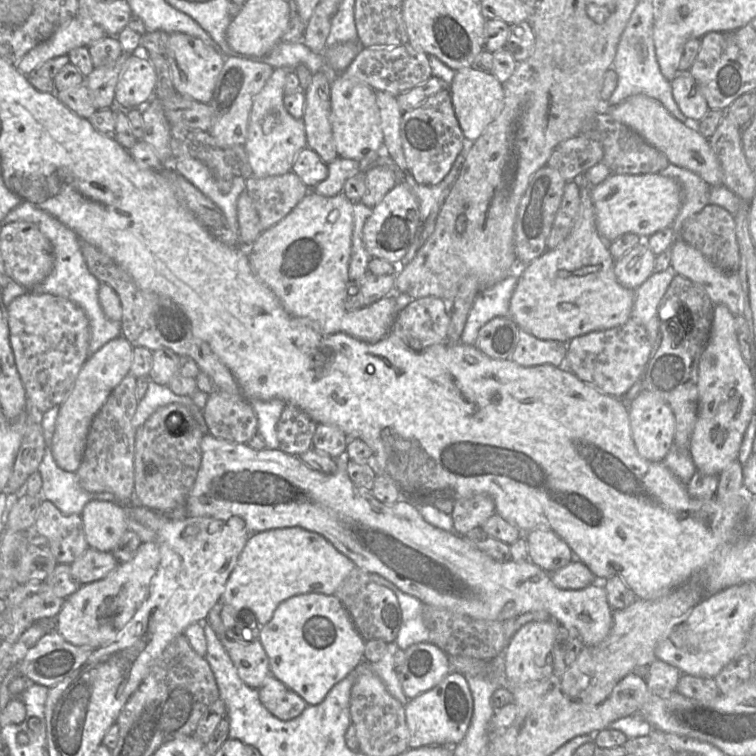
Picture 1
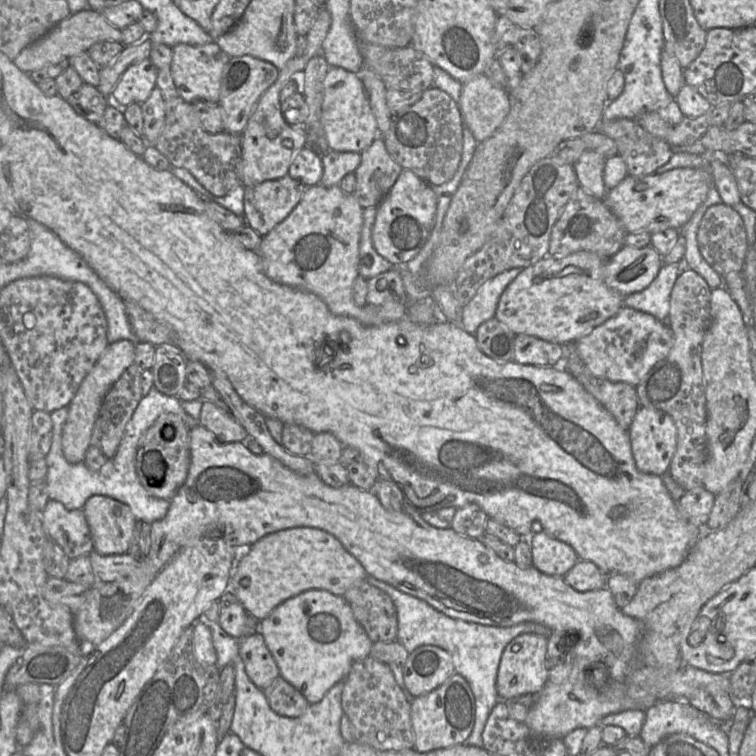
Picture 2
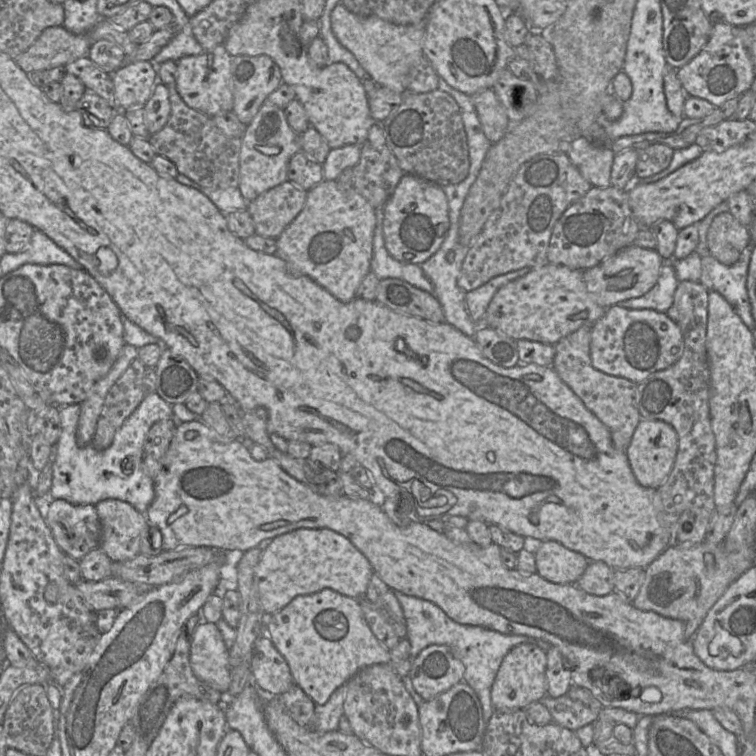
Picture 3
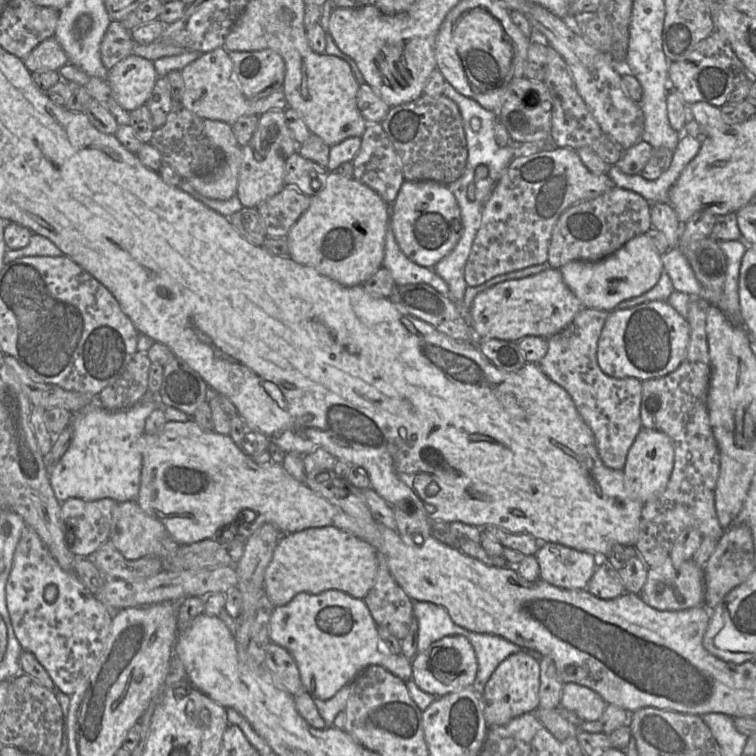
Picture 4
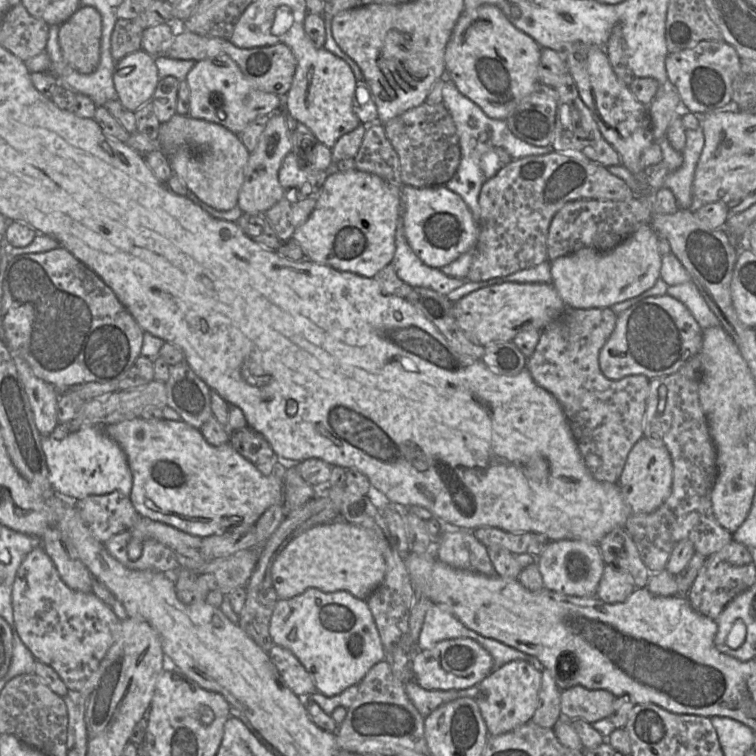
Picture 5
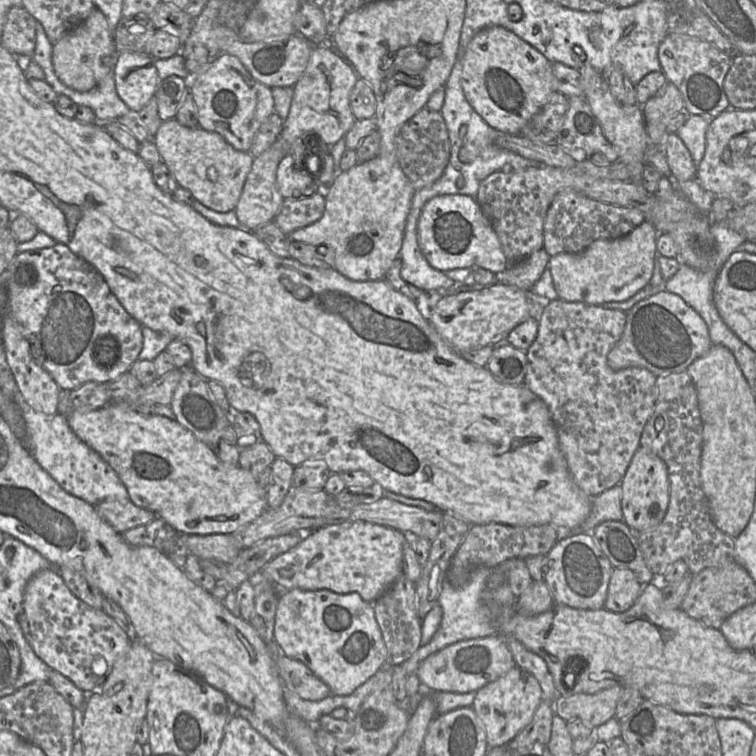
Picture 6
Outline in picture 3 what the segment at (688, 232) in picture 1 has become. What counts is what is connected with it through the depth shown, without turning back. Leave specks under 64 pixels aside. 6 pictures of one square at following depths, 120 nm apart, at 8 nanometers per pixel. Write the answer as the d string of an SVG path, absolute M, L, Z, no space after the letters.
M723 212L713 219L707 231L706 240L709 255L725 266L735 264L741 252L747 246L751 246L749 229L740 224L730 212Z

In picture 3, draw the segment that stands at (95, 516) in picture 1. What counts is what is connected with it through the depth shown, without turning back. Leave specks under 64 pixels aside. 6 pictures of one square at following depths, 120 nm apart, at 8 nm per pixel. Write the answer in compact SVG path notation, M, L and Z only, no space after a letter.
M105 499L96 505L101 523L99 547L112 561L127 561L140 554L144 532L150 527L144 513L119 499Z

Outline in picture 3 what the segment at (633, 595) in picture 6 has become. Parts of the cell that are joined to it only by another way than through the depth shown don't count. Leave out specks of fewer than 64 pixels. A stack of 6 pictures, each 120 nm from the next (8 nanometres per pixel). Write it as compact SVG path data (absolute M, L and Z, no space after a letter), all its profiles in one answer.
M590 561L575 585L592 595L608 595L615 591L614 570L604 562Z

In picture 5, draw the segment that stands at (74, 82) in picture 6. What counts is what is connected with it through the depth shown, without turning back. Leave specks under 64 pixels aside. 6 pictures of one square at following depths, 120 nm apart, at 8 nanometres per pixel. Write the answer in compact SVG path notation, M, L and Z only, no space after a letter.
M81 6L60 25L58 42L65 63L81 74L96 70L100 61L102 18L92 6Z

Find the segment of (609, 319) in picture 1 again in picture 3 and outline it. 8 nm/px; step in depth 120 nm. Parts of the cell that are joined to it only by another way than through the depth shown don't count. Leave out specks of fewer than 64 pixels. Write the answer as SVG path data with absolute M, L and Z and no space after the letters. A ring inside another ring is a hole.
M580 137L571 142L568 157L583 178L594 187L611 186L611 169L614 153L610 147L595 145ZM545 263L525 276L502 286L493 296L482 325L513 340L530 340L555 345L584 325L593 325L607 308L598 305L589 294L583 270Z

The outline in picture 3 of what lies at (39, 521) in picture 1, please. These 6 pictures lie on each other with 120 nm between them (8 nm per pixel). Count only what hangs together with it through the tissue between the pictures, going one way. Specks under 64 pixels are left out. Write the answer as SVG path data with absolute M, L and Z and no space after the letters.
M51 500L44 519L60 549L78 561L100 545L101 523L95 505Z

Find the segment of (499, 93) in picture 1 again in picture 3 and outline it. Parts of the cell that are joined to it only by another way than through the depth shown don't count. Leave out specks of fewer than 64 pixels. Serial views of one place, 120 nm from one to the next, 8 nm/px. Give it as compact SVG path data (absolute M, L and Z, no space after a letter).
M483 89L471 97L485 136L491 143L498 142L509 128L509 119L494 90Z

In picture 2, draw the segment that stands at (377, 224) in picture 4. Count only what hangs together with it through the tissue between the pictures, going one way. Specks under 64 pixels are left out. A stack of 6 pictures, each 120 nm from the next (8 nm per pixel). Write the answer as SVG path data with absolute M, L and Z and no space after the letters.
M339 186L307 187L288 217L262 237L257 251L264 273L275 282L317 295L332 314L353 318L364 326L379 326L406 317L407 306L397 300L386 300L378 306L357 306L353 300L353 284L359 276L363 210L354 194L343 192Z

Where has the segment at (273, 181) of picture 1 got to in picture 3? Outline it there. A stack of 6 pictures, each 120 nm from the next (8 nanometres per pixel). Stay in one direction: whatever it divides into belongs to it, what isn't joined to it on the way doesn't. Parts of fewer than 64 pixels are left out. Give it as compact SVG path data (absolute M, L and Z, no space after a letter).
M286 180L248 202L255 233L277 238L301 212L306 198L307 191Z

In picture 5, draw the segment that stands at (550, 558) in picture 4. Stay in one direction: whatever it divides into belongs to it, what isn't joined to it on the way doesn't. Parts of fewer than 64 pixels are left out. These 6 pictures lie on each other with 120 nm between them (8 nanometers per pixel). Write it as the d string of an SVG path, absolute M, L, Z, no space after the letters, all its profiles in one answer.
M565 539L550 541L537 557L537 565L545 589L568 596L594 597L606 564L597 544Z

